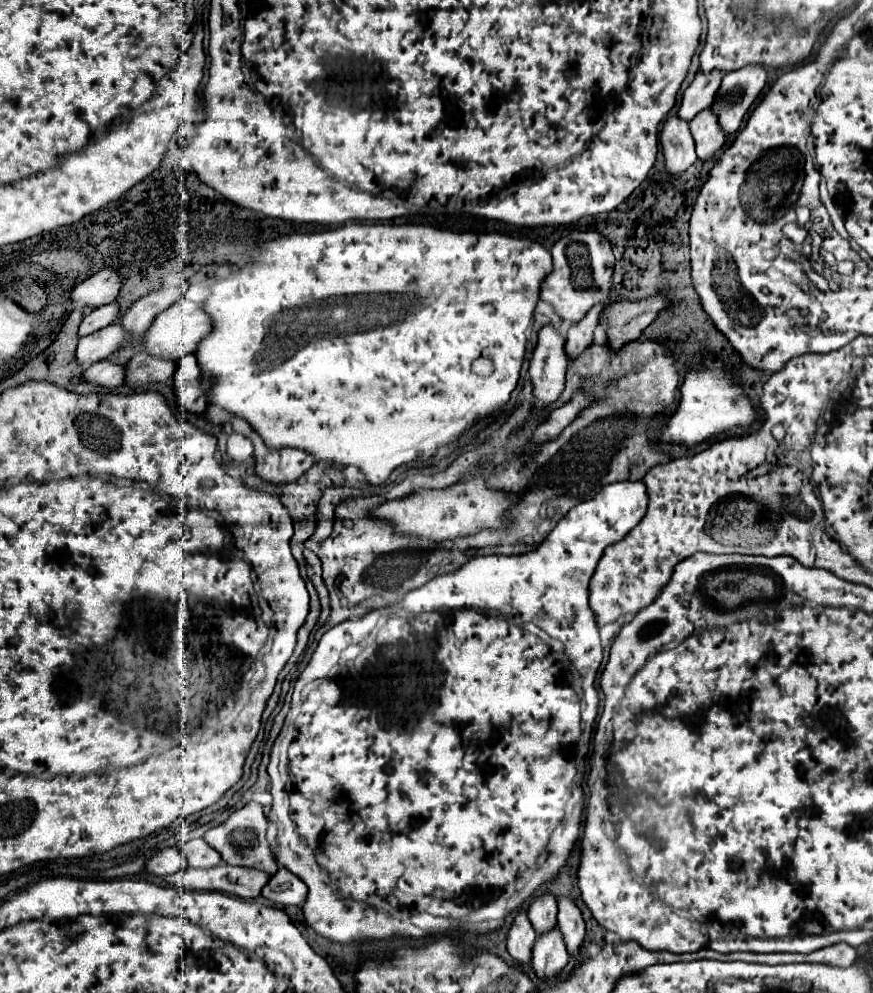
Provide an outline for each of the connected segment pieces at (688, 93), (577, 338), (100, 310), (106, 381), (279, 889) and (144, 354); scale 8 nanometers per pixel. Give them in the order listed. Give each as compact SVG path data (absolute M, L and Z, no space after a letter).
M698 71L694 81L682 95L682 107L678 111L678 117L682 117L684 121L690 121L696 113L712 105L724 75L726 73L700 73Z
M596 305L596 309L590 309L584 315L584 321L570 325L570 329L566 333L566 353L568 353L568 357L580 355L592 343L594 329L598 327L600 315L602 315L604 309L606 309L606 305Z
M108 303L104 307L96 307L80 323L80 335L90 335L90 333L94 333L98 329L108 327L108 325L112 325L116 321L116 317L118 317L118 303Z
M108 359L98 361L86 369L84 379L104 387L118 387L124 381L124 365L118 365Z
M280 867L262 889L262 895L278 905L302 905L306 901L306 891L306 885L292 871Z
M138 349L126 365L126 377L132 385L144 385L148 381L166 381L176 373L176 361L156 357L146 349Z

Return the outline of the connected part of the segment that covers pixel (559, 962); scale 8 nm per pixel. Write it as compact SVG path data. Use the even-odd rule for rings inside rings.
M558 927L542 933L534 941L532 967L538 977L556 977L568 963L568 949Z

